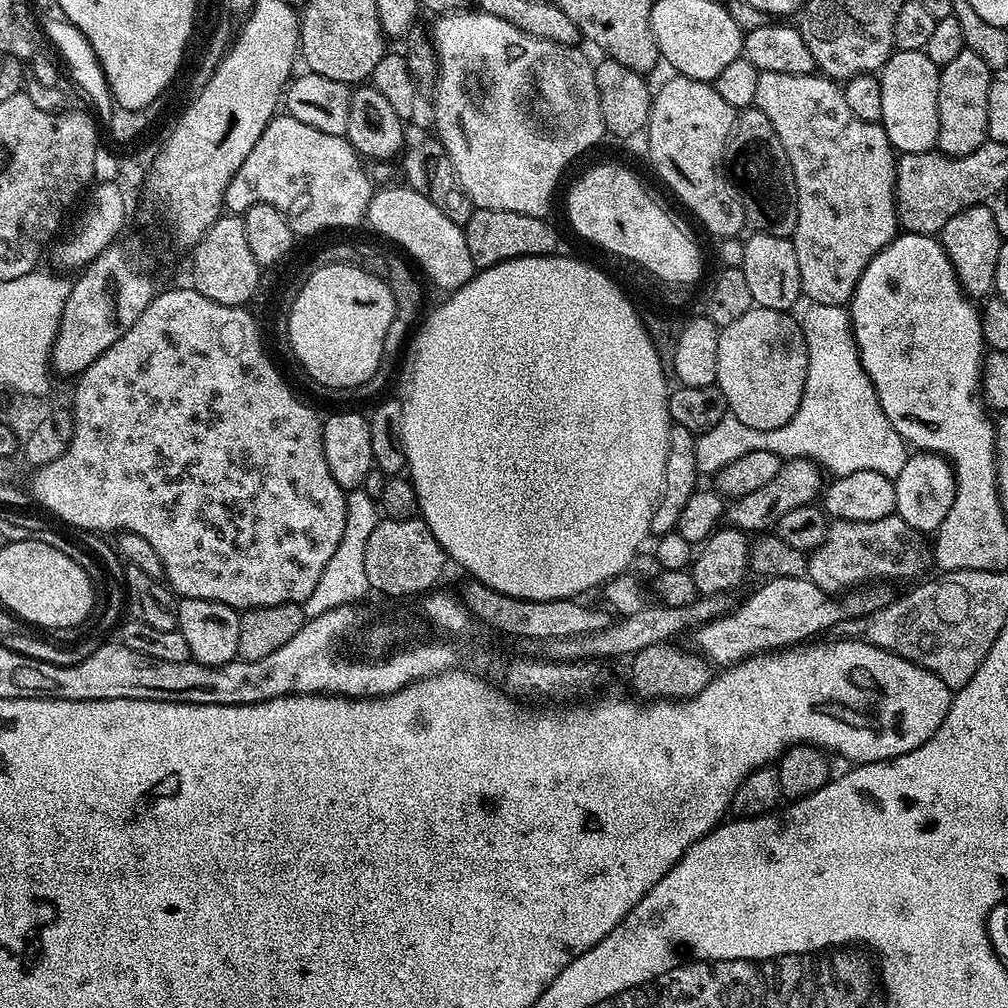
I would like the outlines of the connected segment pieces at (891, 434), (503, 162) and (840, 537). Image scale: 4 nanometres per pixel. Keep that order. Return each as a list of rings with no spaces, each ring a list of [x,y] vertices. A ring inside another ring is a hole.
[[[809,303],[807,307],[802,317],[802,327],[808,351],[808,373],[797,412],[784,426],[772,430],[754,430],[744,426],[731,414],[724,416],[722,422],[696,436],[696,465],[701,474],[721,472],[730,466],[730,462],[742,458],[742,454],[754,454],[754,450],[770,450],[770,454],[778,454],[785,461],[812,460],[833,477],[858,474],[858,470],[874,470],[874,474],[886,474],[893,478],[902,473],[910,448],[898,430],[890,426],[890,418],[886,418],[878,402],[878,394],[862,366],[852,333],[851,315],[841,306]]]
[[[457,10],[455,12],[446,12],[435,17],[436,25],[430,29],[430,40],[435,47],[435,57],[438,61],[438,79],[436,82],[436,89],[434,91],[434,98],[436,98],[436,128],[434,127],[435,135],[439,136],[440,141],[444,143],[446,154],[450,154],[450,162],[454,162],[454,170],[460,179],[460,185],[466,190],[466,194],[472,199],[473,205],[476,208],[489,208],[490,210],[514,210],[514,214],[530,214],[531,216],[547,217],[548,211],[552,208],[552,191],[556,188],[556,183],[560,180],[560,175],[564,172],[564,167],[567,166],[571,160],[576,160],[583,154],[587,148],[592,148],[599,142],[603,136],[606,136],[606,129],[604,126],[604,119],[602,118],[602,110],[598,102],[598,86],[594,82],[594,74],[596,69],[593,61],[588,61],[588,56],[583,52],[583,47],[574,44],[559,44],[558,42],[550,42],[543,40],[537,36],[526,34],[522,30],[518,30],[518,26],[510,26],[510,22],[506,22],[500,17],[495,17],[494,14],[486,14],[479,10]]]
[[[898,515],[878,518],[874,522],[832,520],[822,546],[807,557],[806,576],[814,582],[814,586],[829,594],[840,594],[869,582],[916,582],[925,575],[923,572],[934,560],[929,541],[927,544],[924,540],[927,540],[925,533],[912,529]]]

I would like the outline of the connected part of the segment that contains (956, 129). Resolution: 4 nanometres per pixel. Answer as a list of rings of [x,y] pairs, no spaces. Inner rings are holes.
[[[963,48],[956,58],[940,70],[938,82],[938,138],[936,148],[947,156],[974,154],[978,146],[988,143],[986,94],[994,79],[994,69],[974,50]]]

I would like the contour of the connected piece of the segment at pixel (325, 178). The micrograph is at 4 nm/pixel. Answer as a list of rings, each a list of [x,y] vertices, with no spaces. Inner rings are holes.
[[[277,114],[262,130],[246,162],[238,166],[238,174],[230,178],[224,206],[229,213],[242,214],[255,204],[272,204],[290,222],[297,237],[327,228],[352,228],[367,217],[374,191],[360,163],[360,153],[347,138],[322,134],[298,118]]]

